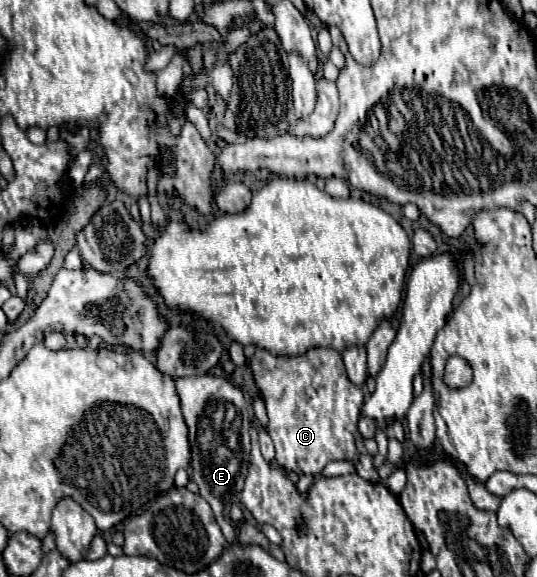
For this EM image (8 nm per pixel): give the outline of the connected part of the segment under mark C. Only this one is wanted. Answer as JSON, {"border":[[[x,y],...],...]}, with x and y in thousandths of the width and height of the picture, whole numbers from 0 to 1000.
{"border":[[[479,605],[464,633],[497,702],[501,737],[493,740],[493,747],[512,768],[512,795],[520,809],[553,823],[594,823],[613,799],[661,795],[661,747],[665,723],[676,702],[676,678],[646,657],[639,622],[624,605],[575,605],[568,619],[523,619],[493,605]]]}

